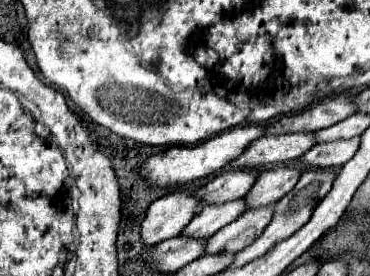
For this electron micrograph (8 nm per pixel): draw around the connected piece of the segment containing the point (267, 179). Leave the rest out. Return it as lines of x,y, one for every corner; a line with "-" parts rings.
276,165
272,169
262,171
252,191
244,197
248,199
248,209
264,207
268,203
280,201
286,193
294,189
300,175
302,175
300,167
294,167
294,165

